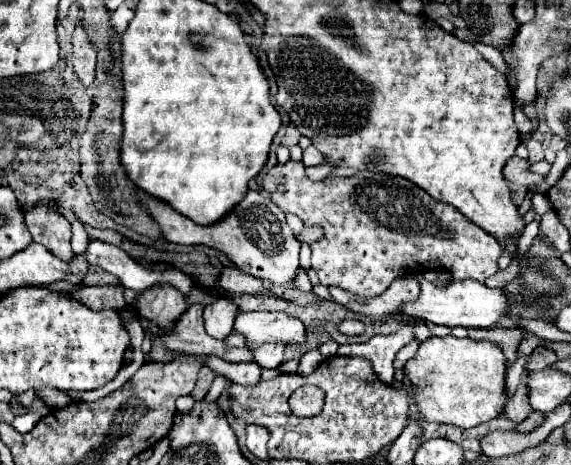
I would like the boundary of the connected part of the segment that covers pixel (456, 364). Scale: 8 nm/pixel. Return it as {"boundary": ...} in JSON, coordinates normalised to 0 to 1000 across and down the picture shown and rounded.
{"boundary":[[[783,720],[741,733],[727,772],[713,776],[709,802],[730,837],[730,871],[741,901],[821,923],[881,888],[881,871],[888,867],[888,841],[881,837],[884,785],[888,772],[877,742]]]}

